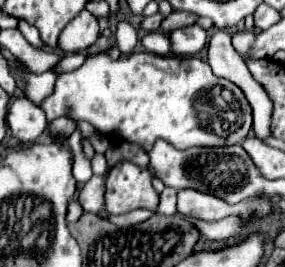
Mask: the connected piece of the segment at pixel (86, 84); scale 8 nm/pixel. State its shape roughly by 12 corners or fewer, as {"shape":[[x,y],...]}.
{"shape":[[90,55],[42,101],[150,149],[236,145],[240,87],[206,61]]}

